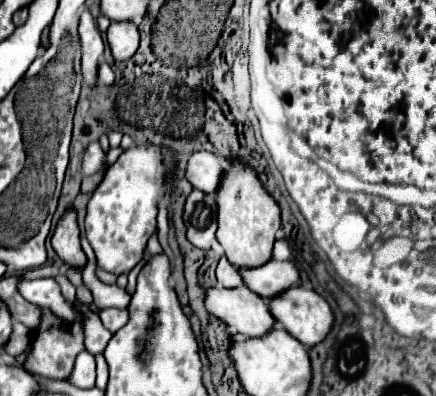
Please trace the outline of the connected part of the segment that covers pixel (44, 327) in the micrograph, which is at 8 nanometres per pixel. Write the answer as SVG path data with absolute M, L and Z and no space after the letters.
M39 278L39 280L27 280L27 282L23 280L21 296L41 310L41 322L33 330L31 350L27 354L25 366L33 370L37 376L51 378L51 380L65 380L65 376L69 376L69 372L73 370L77 354L85 350L83 318L79 310L63 298L61 288L55 278Z

